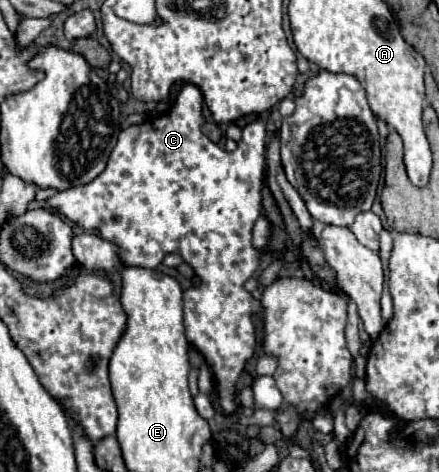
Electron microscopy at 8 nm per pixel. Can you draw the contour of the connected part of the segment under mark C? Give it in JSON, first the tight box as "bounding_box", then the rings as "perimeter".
{"bounding_box":[45,85,267,413],"perimeter":[[[185,85],[179,95],[177,95],[177,101],[175,105],[171,107],[169,113],[163,113],[161,117],[155,117],[155,119],[149,119],[141,125],[131,125],[127,127],[125,131],[121,131],[119,135],[119,141],[117,141],[117,147],[113,149],[111,157],[109,157],[109,163],[105,167],[105,171],[93,181],[93,183],[87,183],[85,187],[71,187],[69,191],[63,191],[63,193],[57,193],[53,197],[49,197],[45,201],[45,205],[61,215],[65,215],[71,223],[91,231],[91,229],[97,229],[101,233],[103,239],[111,241],[117,245],[117,255],[119,259],[129,265],[129,267],[143,267],[143,269],[153,269],[159,265],[159,261],[163,261],[163,253],[177,253],[183,257],[183,261],[187,265],[193,267],[193,271],[199,275],[201,279],[201,285],[189,288],[184,291],[183,297],[183,311],[184,311],[184,327],[187,331],[187,341],[191,345],[195,345],[201,355],[207,359],[213,375],[215,375],[215,381],[217,381],[217,389],[219,389],[219,397],[221,397],[221,409],[225,413],[233,413],[237,409],[237,397],[235,397],[235,383],[243,371],[243,365],[245,361],[253,355],[255,351],[255,327],[253,327],[253,321],[251,321],[251,315],[253,313],[261,313],[261,303],[257,299],[251,297],[249,291],[243,289],[243,283],[255,273],[257,265],[259,265],[259,251],[253,247],[251,243],[251,229],[253,229],[253,223],[257,221],[257,217],[261,215],[261,187],[263,187],[263,167],[265,167],[265,137],[267,137],[267,123],[263,119],[257,119],[253,123],[249,123],[245,129],[243,129],[243,139],[239,141],[237,149],[233,153],[217,147],[207,135],[201,133],[201,123],[203,123],[203,113],[201,113],[201,107],[203,107],[203,97],[199,93],[197,87],[193,85]]]}

